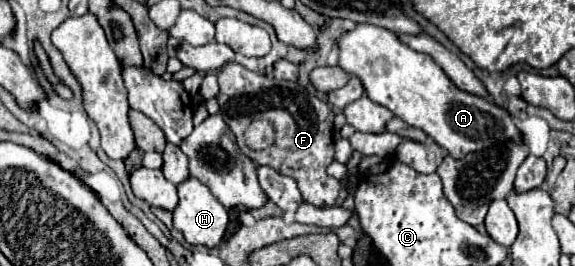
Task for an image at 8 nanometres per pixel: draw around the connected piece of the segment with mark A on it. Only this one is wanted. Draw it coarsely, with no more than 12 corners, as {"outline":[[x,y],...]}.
{"outline":[[357,24],[339,66],[455,160],[523,144],[505,108],[459,90],[395,32]]}

